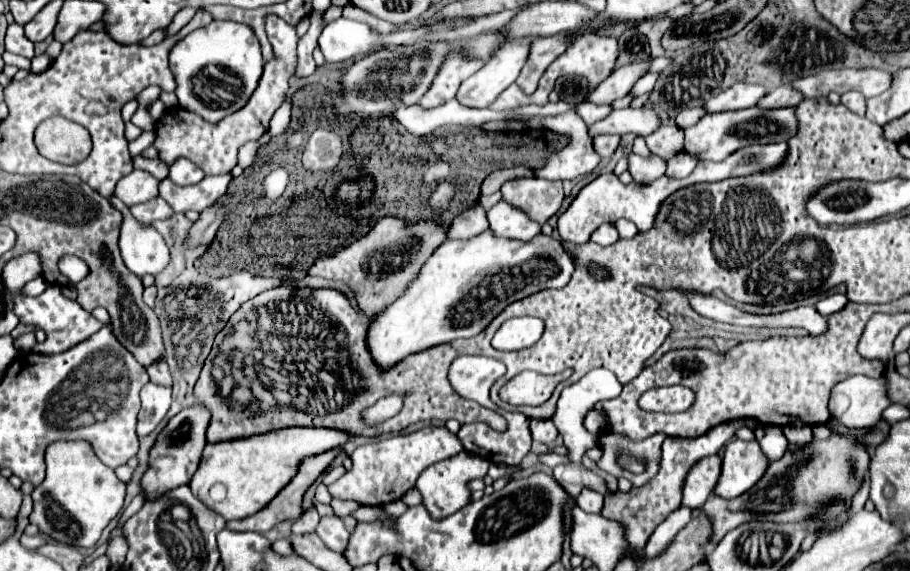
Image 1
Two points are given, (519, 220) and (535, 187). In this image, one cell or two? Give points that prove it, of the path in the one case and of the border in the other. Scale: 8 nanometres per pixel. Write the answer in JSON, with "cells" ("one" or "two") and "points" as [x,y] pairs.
{"cells":"two","points":[[502,199],[508,201],[509,204],[518,205],[519,208],[524,209],[525,212],[529,213],[529,216],[532,216],[543,226]]}

